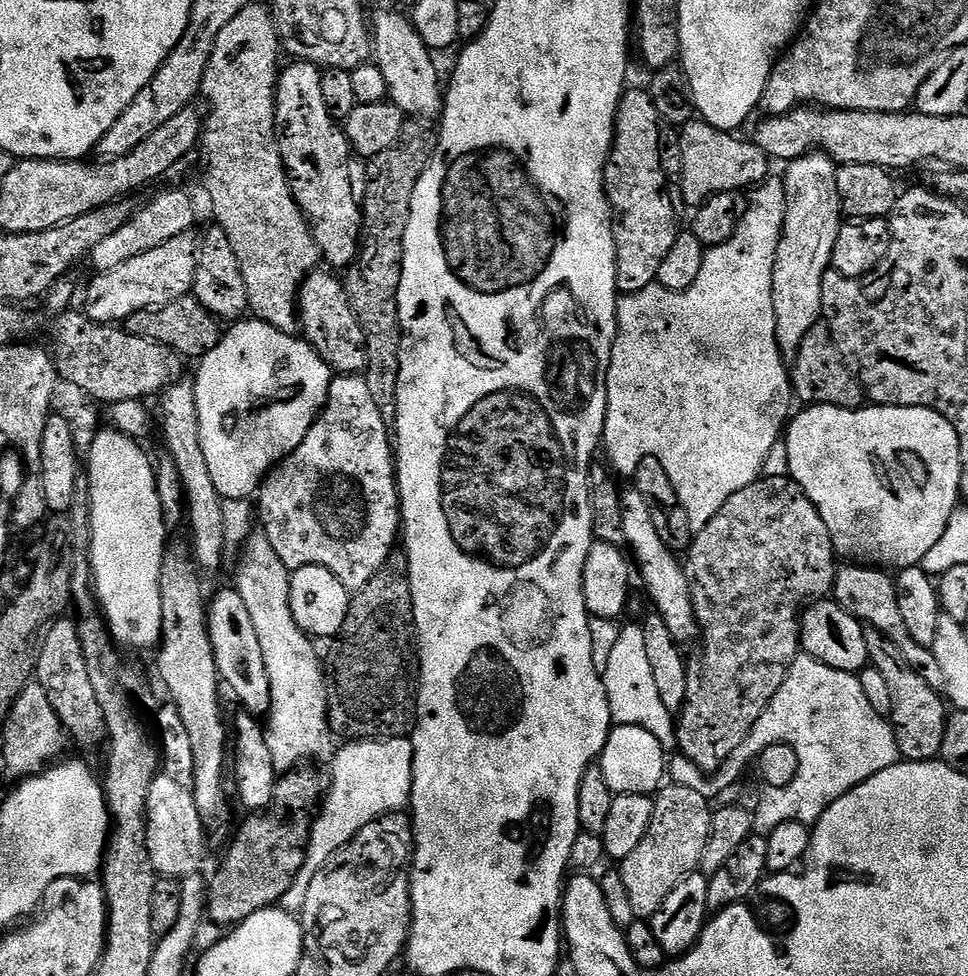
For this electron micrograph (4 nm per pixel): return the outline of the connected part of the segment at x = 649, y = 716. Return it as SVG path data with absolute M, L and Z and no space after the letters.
M625 623L621 627L618 642L612 647L602 679L606 686L606 698L610 702L613 725L625 724L650 730L650 734L654 734L654 738L658 738L658 742L664 747L665 753L677 751L676 720L666 710L666 706L662 706L662 698L654 683L650 658L646 655L646 634L639 623Z

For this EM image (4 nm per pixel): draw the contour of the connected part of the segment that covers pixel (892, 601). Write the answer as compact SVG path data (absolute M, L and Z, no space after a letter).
M848 562L837 567L836 581L832 586L832 596L836 603L842 605L848 613L869 628L877 628L898 650L902 650L902 658L914 666L918 678L926 681L930 690L941 694L946 690L946 678L942 678L942 670L938 666L938 658L934 658L931 648L918 646L914 638L910 638L910 630L906 630L906 622L898 611L898 598L896 597L895 579L887 571L876 566L861 566L856 562Z

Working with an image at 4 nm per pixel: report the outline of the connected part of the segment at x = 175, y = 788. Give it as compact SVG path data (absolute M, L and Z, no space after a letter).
M158 774L151 783L147 798L147 849L157 875L181 879L197 873L206 848L204 831L206 826L198 814L191 789Z

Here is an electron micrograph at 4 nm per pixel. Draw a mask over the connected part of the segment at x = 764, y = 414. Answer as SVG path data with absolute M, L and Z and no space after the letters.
M769 178L763 184L751 189L748 209L743 209L739 217L736 232L726 242L707 249L703 253L704 261L694 284L685 292L672 292L660 283L646 286L637 292L621 295L616 302L616 341L612 347L610 370L608 371L608 401L606 402L606 422L604 423L604 439L602 452L608 455L607 463L617 477L635 477L638 462L642 458L658 458L670 482L674 482L674 491L678 493L678 502L682 502L682 510L686 510L686 518L690 518L693 533L700 532L722 506L726 506L726 498L734 498L738 490L746 490L753 482L760 479L764 471L767 456L781 443L782 433L790 420L793 411L794 393L792 378L786 357L780 351L776 341L776 315L774 314L774 262L778 254L778 242L784 229L784 182L780 178Z

